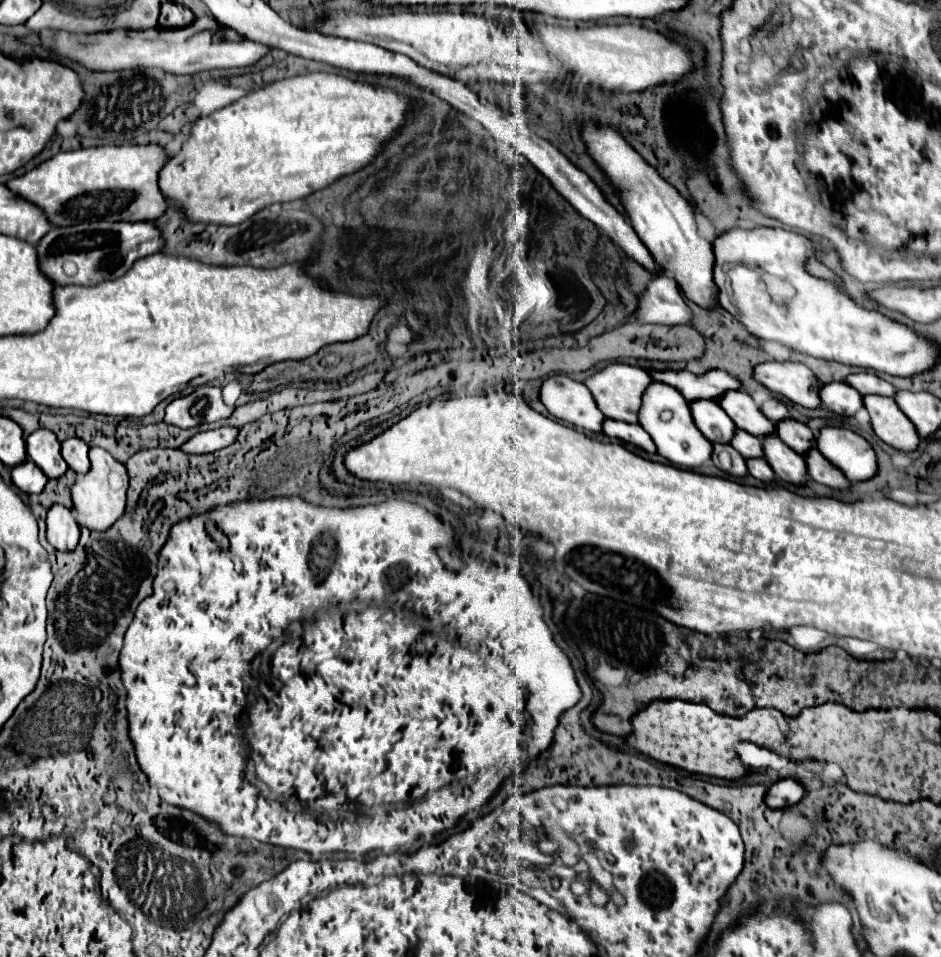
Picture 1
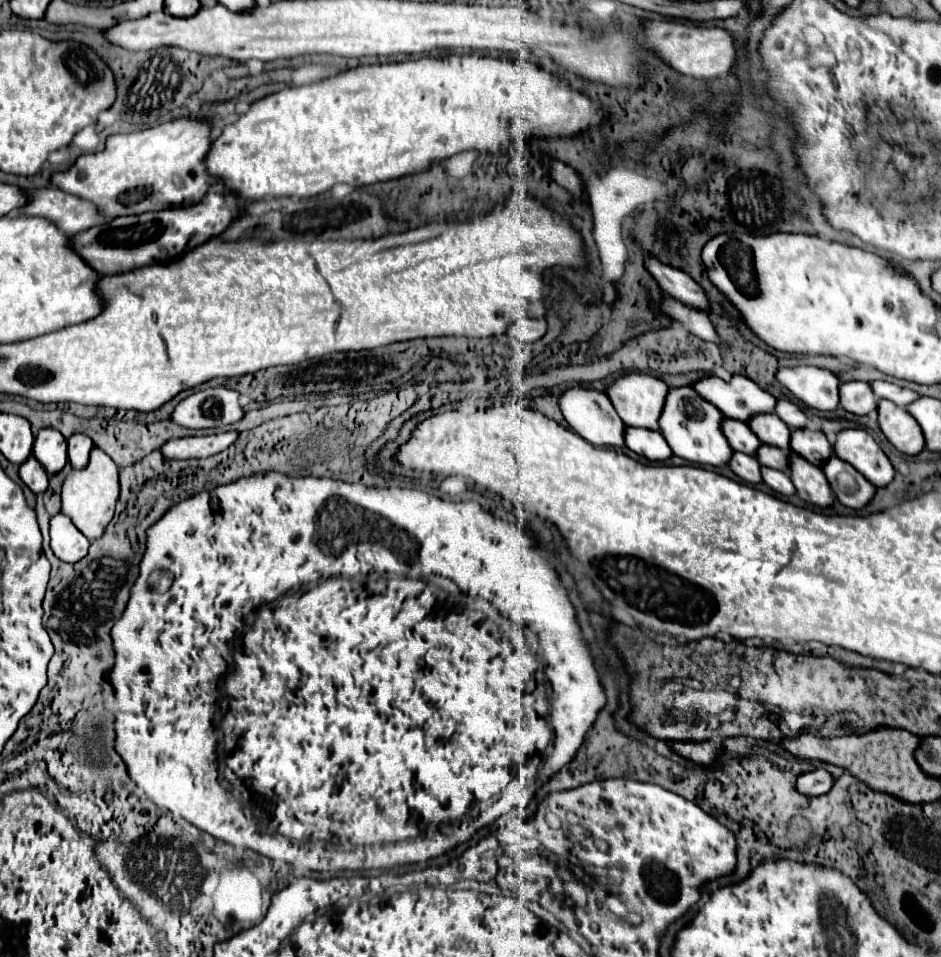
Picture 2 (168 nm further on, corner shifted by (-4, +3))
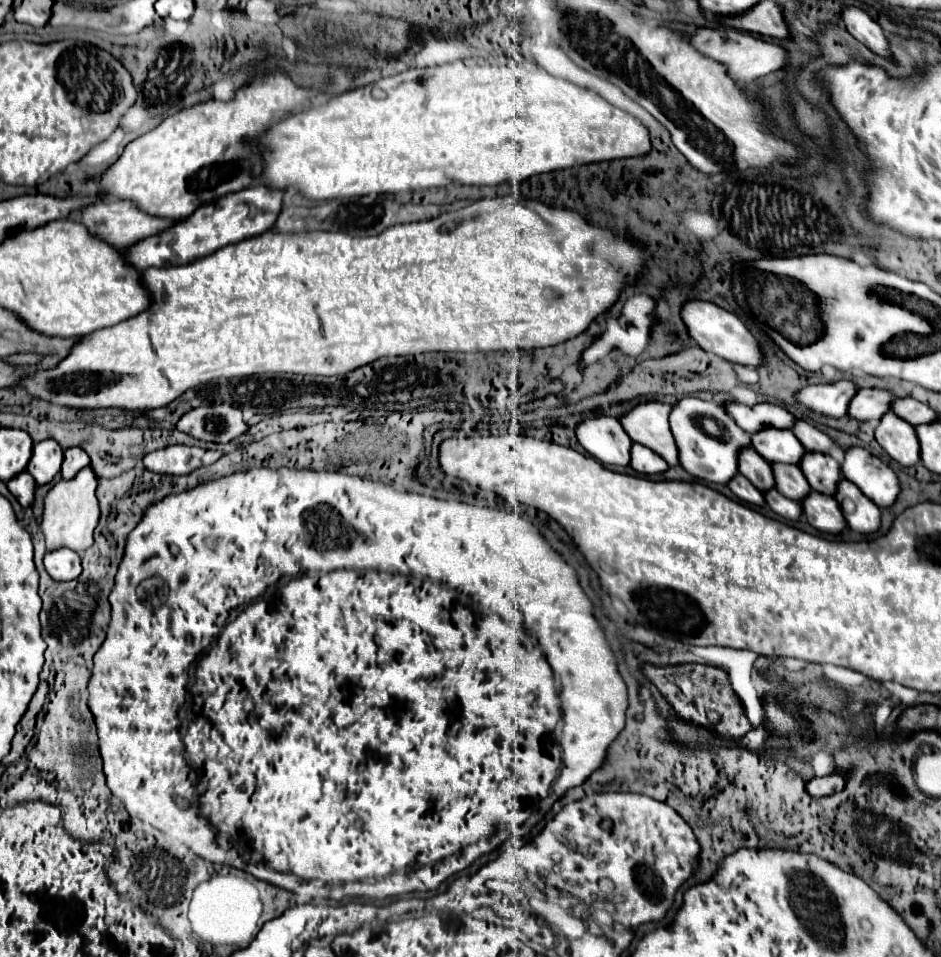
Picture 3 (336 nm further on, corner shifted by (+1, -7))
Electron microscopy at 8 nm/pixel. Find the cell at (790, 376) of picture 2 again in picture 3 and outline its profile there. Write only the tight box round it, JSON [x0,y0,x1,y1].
[796,379,858,417]

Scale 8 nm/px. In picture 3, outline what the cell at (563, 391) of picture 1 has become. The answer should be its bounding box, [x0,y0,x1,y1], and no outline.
[578,417,632,465]

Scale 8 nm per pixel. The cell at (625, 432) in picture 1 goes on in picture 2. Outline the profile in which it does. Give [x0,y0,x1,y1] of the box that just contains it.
[625,427,671,461]

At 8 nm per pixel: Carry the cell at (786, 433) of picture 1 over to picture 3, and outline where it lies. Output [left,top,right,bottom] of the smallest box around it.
[800,453,842,495]

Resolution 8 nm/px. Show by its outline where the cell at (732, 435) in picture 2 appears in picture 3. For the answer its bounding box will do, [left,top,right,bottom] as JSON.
[740,447,776,491]

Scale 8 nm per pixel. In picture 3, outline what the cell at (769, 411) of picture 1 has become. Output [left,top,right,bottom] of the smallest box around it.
[792,419,834,453]

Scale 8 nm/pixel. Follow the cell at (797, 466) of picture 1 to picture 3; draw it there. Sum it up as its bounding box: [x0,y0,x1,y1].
[802,493,846,535]

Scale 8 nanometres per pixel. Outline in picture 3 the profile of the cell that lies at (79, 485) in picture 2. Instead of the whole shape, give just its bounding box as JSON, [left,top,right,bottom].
[40,467,100,553]

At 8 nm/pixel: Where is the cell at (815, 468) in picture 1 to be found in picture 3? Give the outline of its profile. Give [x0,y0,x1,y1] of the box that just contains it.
[834,479,880,535]

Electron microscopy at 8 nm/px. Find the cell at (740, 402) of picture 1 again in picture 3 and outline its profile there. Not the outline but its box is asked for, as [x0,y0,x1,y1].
[752,427,806,465]

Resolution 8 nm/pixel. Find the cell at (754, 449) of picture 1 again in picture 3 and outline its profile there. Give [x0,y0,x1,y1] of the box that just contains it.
[772,463,812,503]

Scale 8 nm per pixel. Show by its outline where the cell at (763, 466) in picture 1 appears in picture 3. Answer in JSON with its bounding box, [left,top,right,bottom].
[764,489,802,521]

